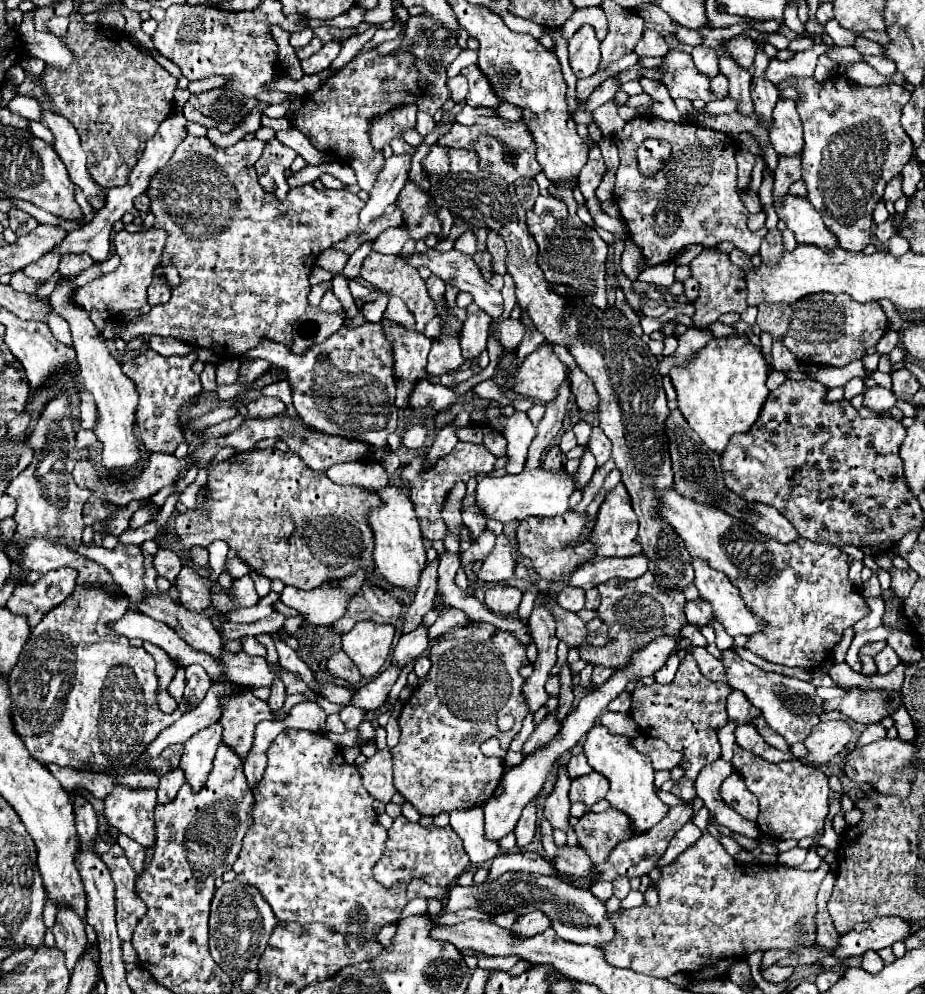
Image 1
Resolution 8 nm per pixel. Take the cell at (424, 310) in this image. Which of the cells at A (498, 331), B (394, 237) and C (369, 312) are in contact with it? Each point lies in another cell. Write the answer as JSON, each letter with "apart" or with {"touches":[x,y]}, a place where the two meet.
{"A":"apart","B":{"touches":[385,254]},"C":{"touches":[383,291]}}

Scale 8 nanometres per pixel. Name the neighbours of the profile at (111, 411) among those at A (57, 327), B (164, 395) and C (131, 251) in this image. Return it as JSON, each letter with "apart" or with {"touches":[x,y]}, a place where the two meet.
{"A":{"touches":[67,324]},"B":{"touches":[138,399]},"C":{"touches":[85,310]}}

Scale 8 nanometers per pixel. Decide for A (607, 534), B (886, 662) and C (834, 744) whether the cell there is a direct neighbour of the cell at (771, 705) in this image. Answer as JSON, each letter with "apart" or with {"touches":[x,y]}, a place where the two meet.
{"A":"apart","B":"apart","C":{"touches":[810,731]}}

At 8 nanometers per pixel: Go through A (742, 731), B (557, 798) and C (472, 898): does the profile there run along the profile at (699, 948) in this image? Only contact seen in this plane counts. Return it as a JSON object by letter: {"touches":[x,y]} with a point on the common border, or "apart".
{"A":"apart","B":"apart","C":{"touches":[614,931]}}

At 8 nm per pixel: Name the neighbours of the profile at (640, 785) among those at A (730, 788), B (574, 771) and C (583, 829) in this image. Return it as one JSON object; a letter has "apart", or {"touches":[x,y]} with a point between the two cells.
{"A":"apart","B":{"touches":[587,760]},"C":{"touches":[626,815]}}

